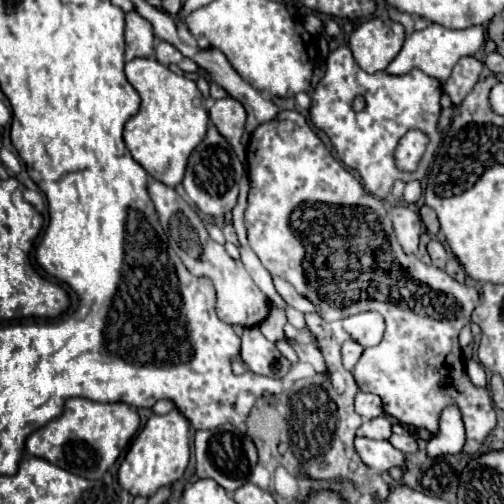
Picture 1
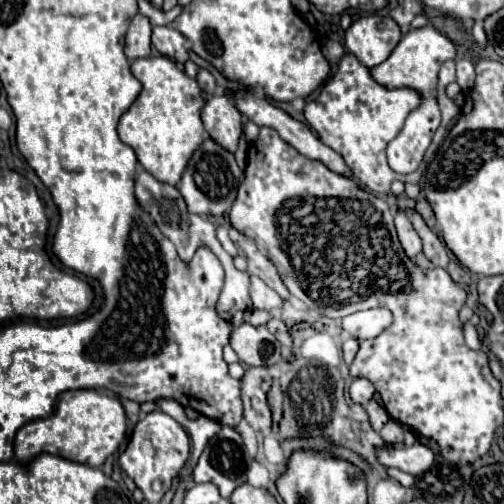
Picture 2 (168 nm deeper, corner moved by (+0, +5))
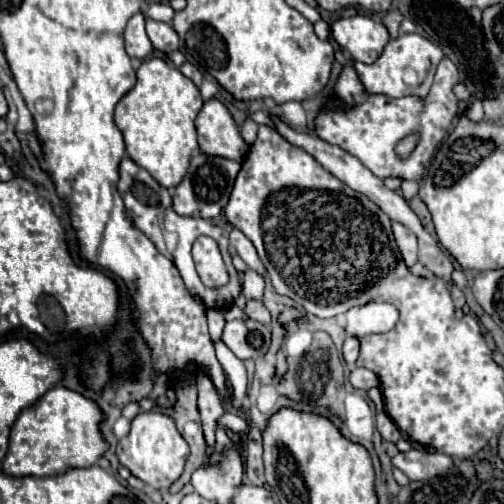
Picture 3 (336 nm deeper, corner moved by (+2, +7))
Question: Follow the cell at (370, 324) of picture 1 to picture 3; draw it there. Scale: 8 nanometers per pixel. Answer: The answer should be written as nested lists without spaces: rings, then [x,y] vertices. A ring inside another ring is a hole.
[[[366,303],[352,307],[346,313],[346,333],[352,337],[366,337],[372,333],[386,333],[398,323],[398,309],[390,303]]]

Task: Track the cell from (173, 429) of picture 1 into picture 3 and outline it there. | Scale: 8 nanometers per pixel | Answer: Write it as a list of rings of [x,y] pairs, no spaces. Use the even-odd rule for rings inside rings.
[[[138,413],[132,419],[132,429],[128,437],[120,441],[120,447],[120,463],[128,467],[132,475],[142,479],[144,483],[154,485],[156,489],[168,489],[182,475],[184,463],[190,455],[190,447],[186,439],[178,433],[174,421],[160,413]]]

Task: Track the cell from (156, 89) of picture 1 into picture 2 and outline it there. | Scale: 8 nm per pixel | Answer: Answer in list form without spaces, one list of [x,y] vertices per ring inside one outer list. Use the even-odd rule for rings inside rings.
[[[146,57],[136,59],[130,65],[132,75],[142,83],[142,91],[132,107],[120,117],[118,135],[130,145],[140,165],[162,183],[176,185],[196,151],[202,143],[204,125],[200,111],[206,103],[206,95],[198,87],[196,79],[190,79],[176,67],[168,57]]]

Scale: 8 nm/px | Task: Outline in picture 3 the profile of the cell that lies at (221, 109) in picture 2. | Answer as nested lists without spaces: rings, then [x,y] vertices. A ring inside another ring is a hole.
[[[218,99],[204,103],[196,117],[196,129],[198,145],[204,155],[216,155],[238,163],[244,161],[250,147],[244,143],[232,115]]]

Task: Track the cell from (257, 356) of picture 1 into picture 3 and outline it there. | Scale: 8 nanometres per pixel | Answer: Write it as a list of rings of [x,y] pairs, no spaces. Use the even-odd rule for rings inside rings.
[[[234,319],[226,323],[222,341],[238,359],[258,359],[270,347],[270,329],[254,319]]]

